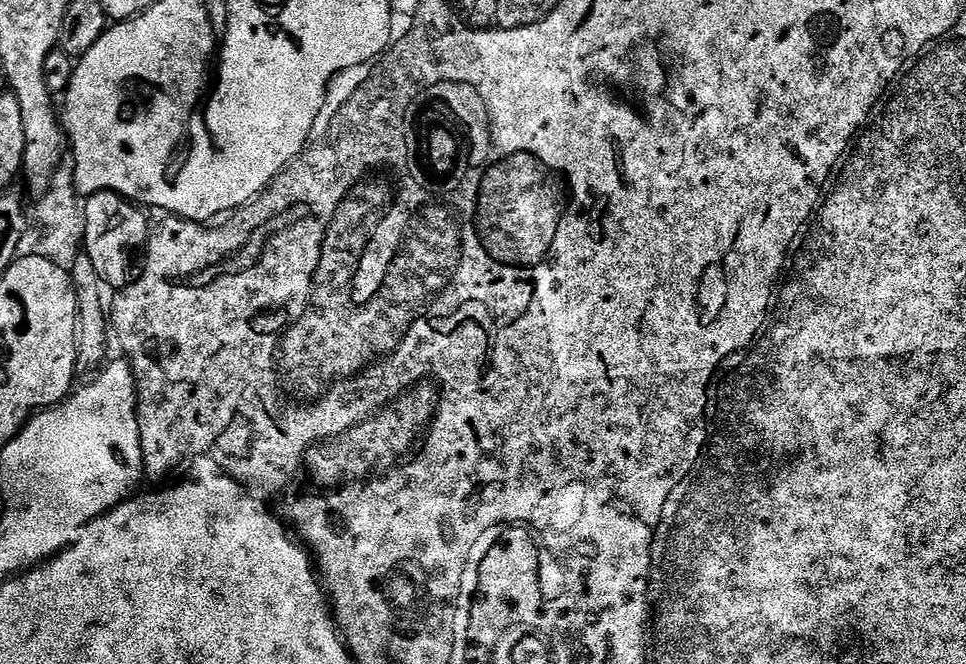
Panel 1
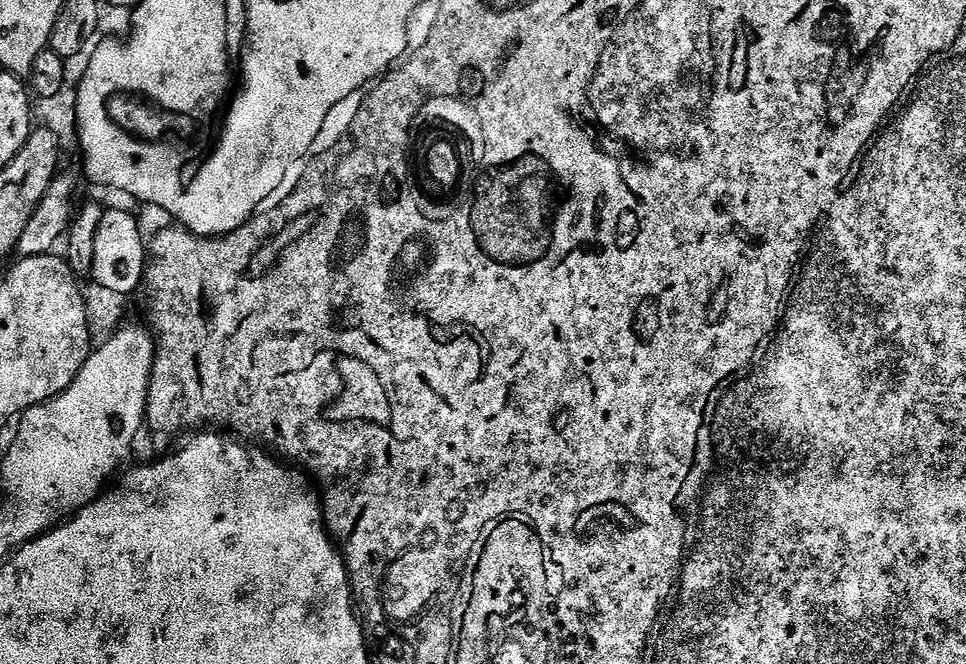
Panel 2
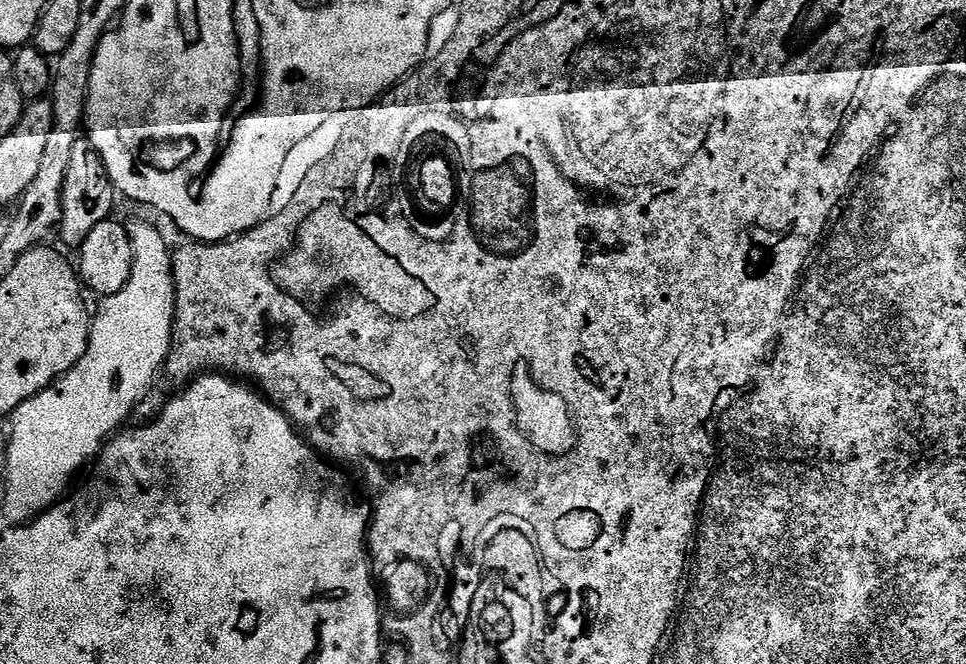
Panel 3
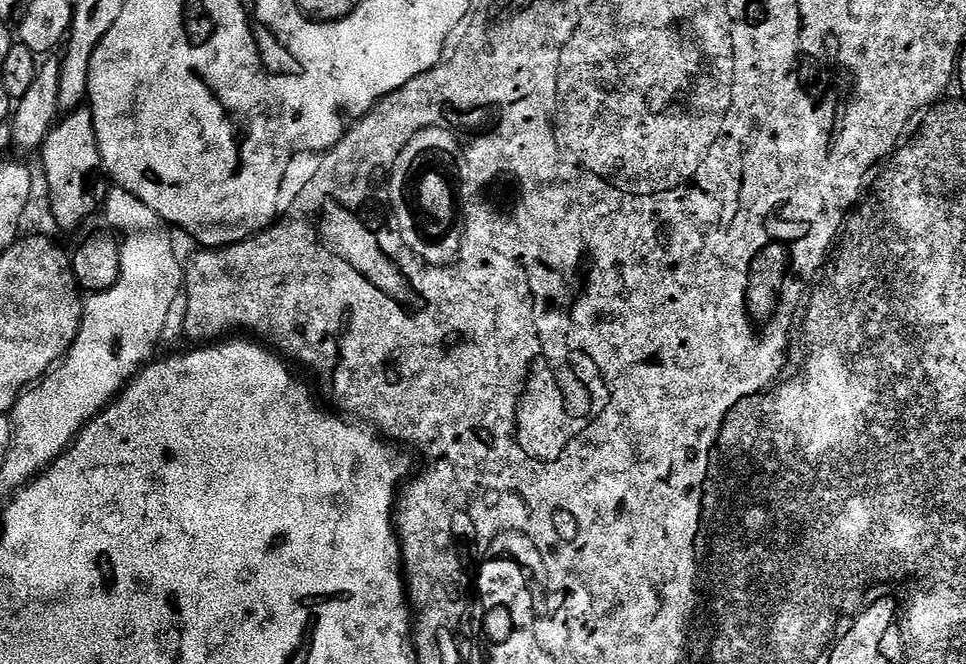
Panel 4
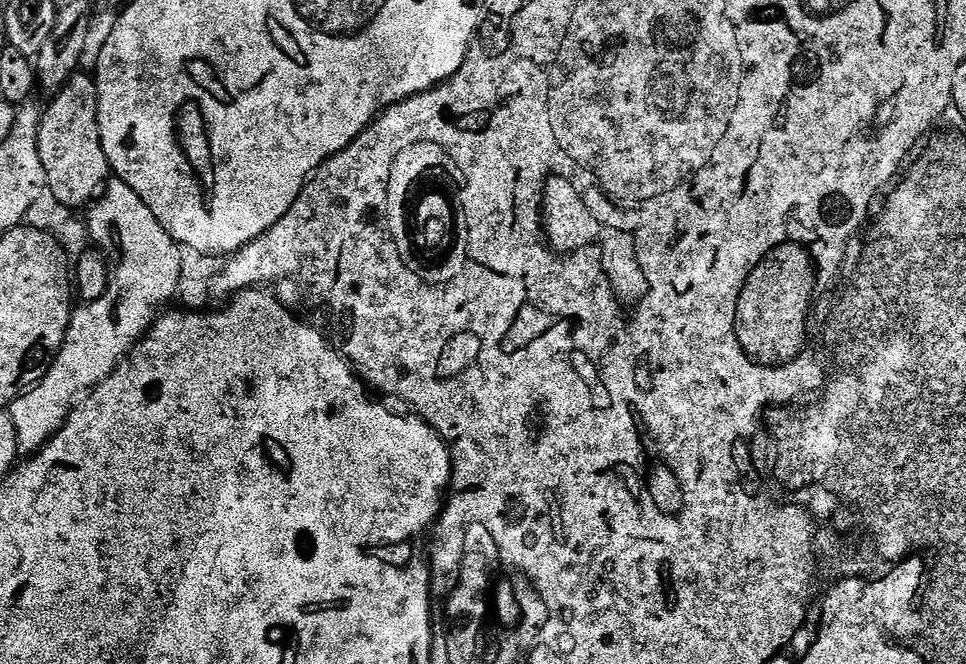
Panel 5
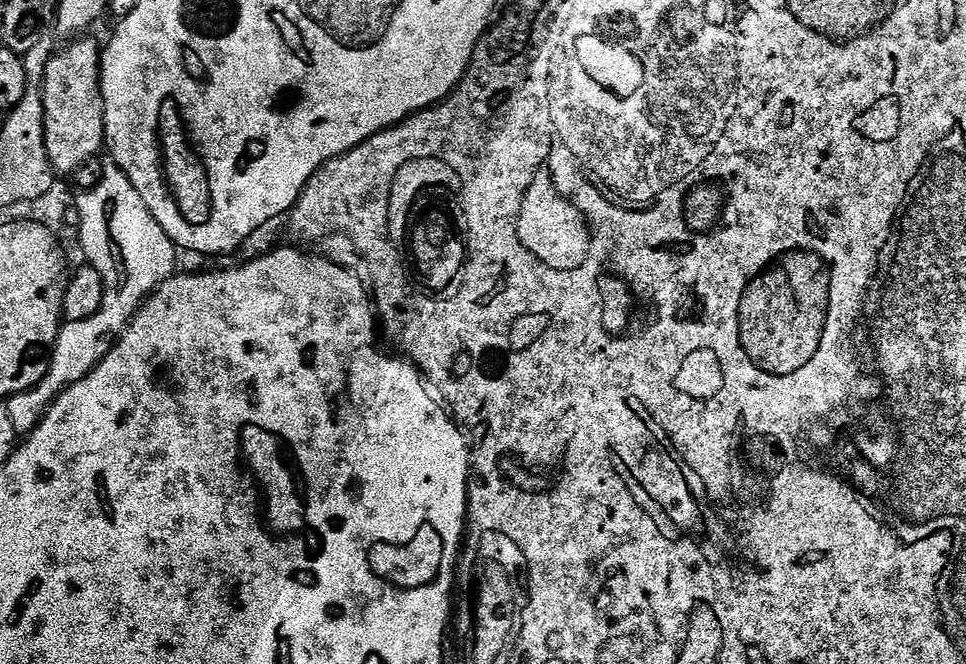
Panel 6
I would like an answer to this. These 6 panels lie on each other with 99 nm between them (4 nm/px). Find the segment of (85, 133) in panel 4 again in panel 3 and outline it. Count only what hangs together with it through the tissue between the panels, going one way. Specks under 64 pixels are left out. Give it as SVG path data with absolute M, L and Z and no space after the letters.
M81 138L74 146L74 155L70 158L70 166L66 172L66 182L62 190L62 218L58 229L58 240L65 244L65 249L78 250L90 238L94 226L98 222L109 219L113 215L112 207L118 201L116 187L108 176L102 158L92 148L92 143Z

